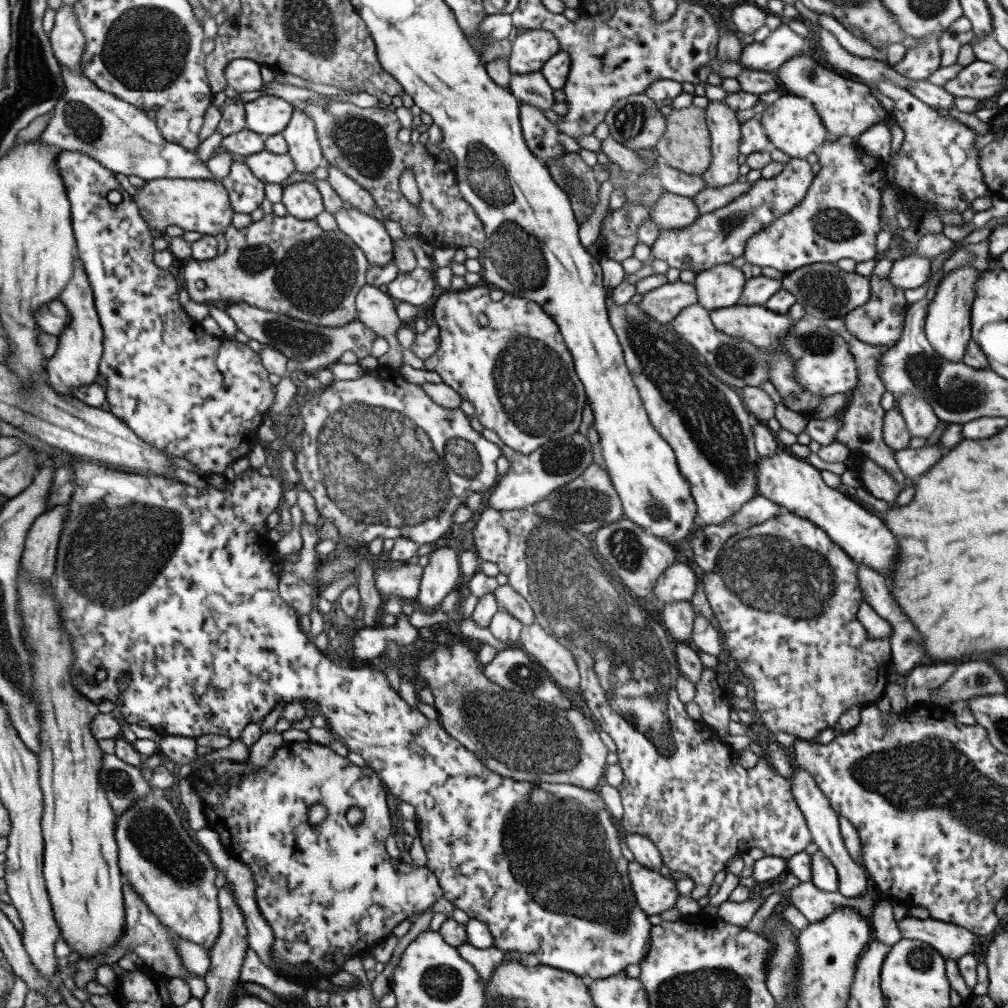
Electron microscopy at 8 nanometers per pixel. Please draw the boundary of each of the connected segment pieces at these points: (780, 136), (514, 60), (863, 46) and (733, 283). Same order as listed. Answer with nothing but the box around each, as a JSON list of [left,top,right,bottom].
[[758,95,827,159],[509,30,560,78],[818,14,886,61],[696,263,746,312]]

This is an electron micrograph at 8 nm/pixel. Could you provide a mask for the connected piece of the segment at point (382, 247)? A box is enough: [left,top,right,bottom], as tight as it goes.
[332,208,393,266]

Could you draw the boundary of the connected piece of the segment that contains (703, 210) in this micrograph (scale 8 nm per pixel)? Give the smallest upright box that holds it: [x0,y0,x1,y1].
[692,181,752,214]

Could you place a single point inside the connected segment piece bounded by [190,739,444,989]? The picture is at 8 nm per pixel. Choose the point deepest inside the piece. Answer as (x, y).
(330, 891)

